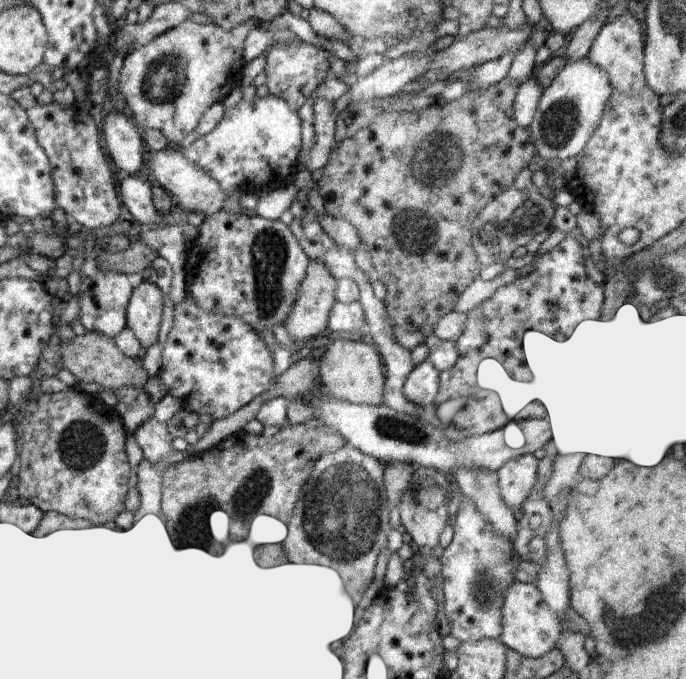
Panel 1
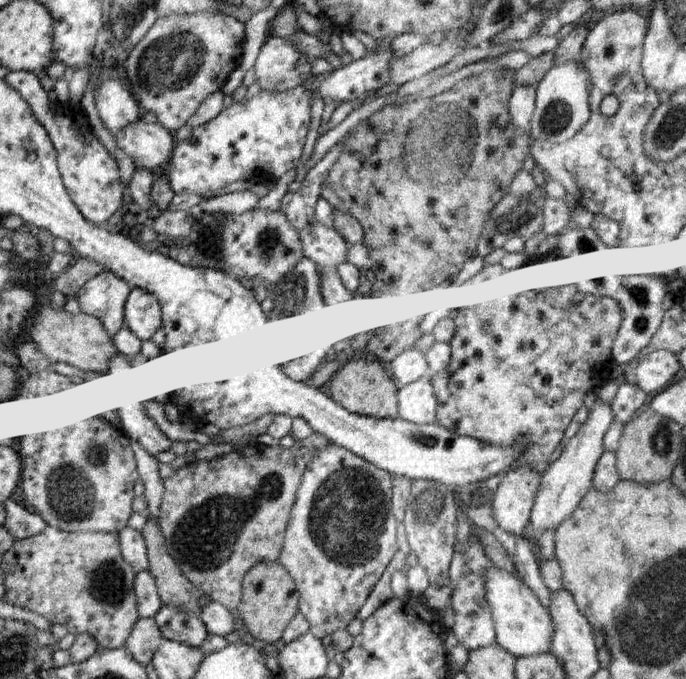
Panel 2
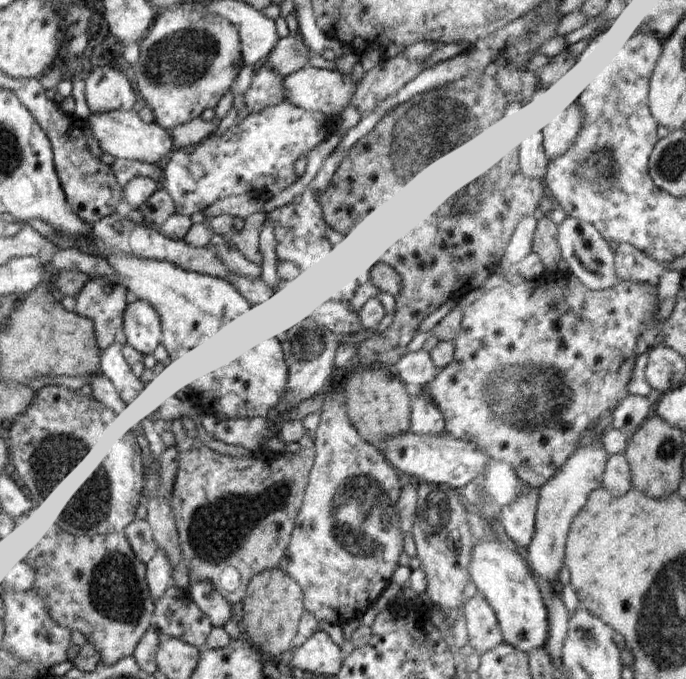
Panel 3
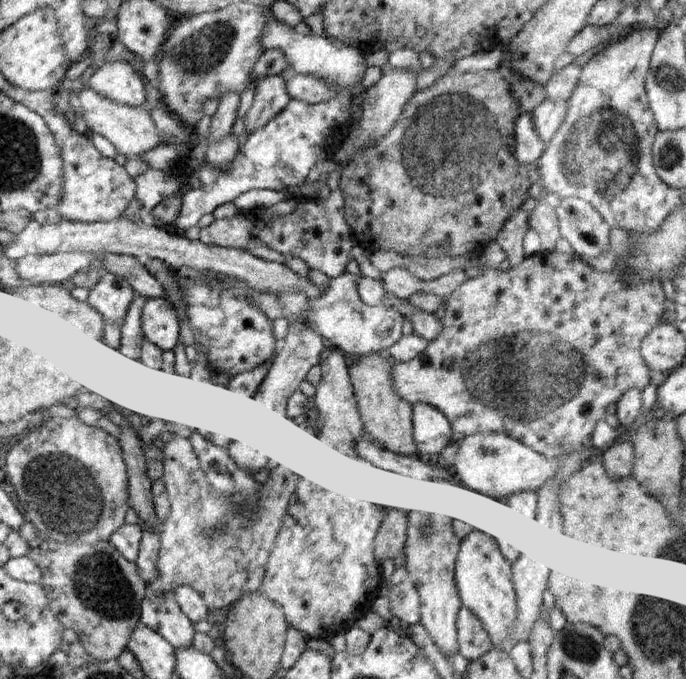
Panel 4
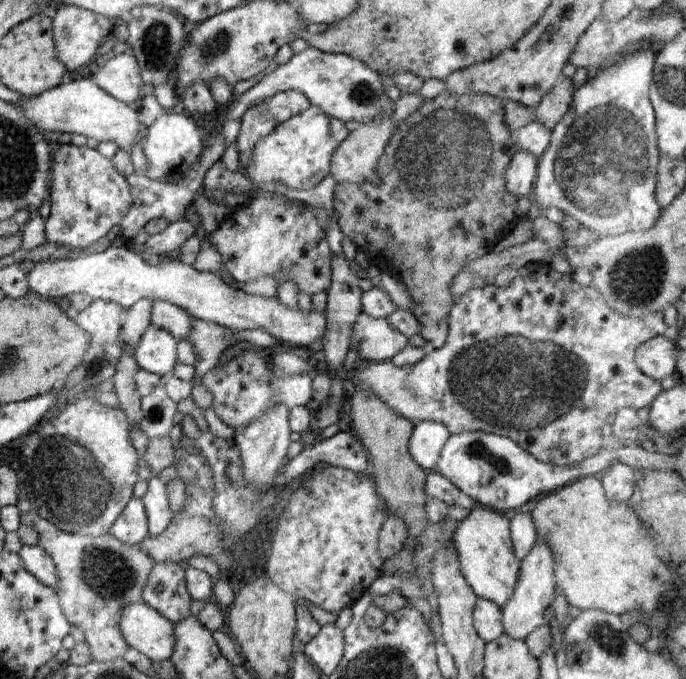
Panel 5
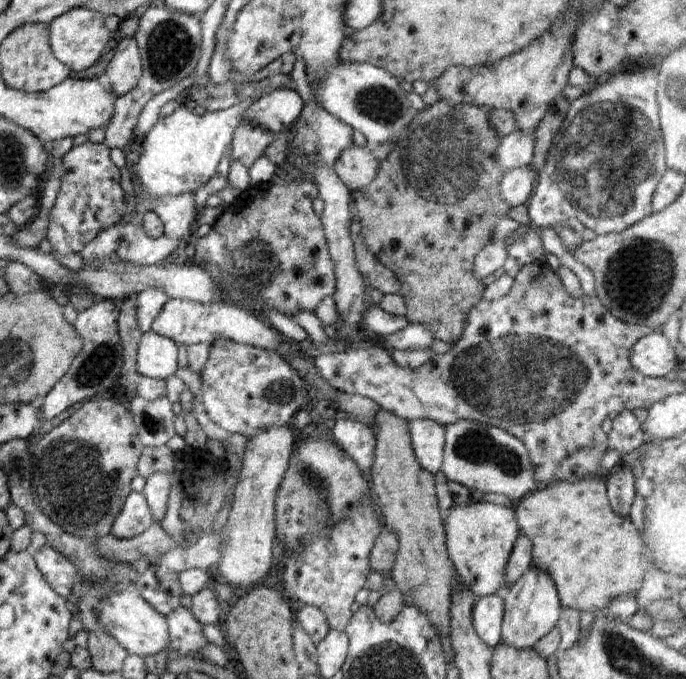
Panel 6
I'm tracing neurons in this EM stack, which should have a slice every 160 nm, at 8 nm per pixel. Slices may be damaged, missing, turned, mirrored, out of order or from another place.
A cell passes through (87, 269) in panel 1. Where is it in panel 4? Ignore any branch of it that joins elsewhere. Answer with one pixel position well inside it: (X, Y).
(112, 296)

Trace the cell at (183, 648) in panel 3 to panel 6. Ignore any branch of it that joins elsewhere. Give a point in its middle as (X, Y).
(139, 630)

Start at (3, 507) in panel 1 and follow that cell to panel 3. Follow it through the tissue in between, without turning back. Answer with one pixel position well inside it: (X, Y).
(14, 503)

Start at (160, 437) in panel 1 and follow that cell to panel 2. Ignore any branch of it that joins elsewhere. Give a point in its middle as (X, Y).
(135, 423)

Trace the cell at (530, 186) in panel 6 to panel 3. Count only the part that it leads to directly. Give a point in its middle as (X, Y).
(533, 162)

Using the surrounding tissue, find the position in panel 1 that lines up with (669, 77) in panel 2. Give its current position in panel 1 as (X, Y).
(672, 91)

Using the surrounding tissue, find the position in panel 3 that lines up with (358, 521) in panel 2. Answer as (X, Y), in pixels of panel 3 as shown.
(364, 523)

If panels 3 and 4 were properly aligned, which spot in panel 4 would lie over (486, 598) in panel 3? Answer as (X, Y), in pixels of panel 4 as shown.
(470, 606)

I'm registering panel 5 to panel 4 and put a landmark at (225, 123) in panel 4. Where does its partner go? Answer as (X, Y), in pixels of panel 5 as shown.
(221, 132)

